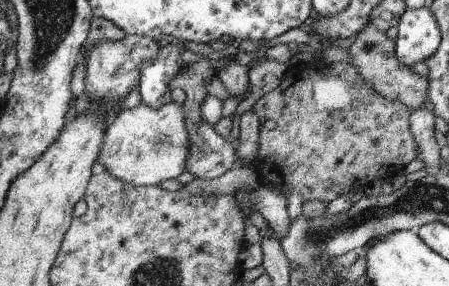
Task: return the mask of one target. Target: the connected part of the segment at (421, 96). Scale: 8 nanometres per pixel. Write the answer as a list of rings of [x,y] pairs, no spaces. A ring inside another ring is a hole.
[[[368,24],[359,34],[356,34],[355,43],[348,49],[353,56],[353,65],[359,73],[370,82],[377,93],[387,99],[405,104],[410,111],[428,106],[429,81],[416,74],[412,69],[402,66],[395,55],[395,42],[387,37],[385,32],[379,31],[375,26]]]

